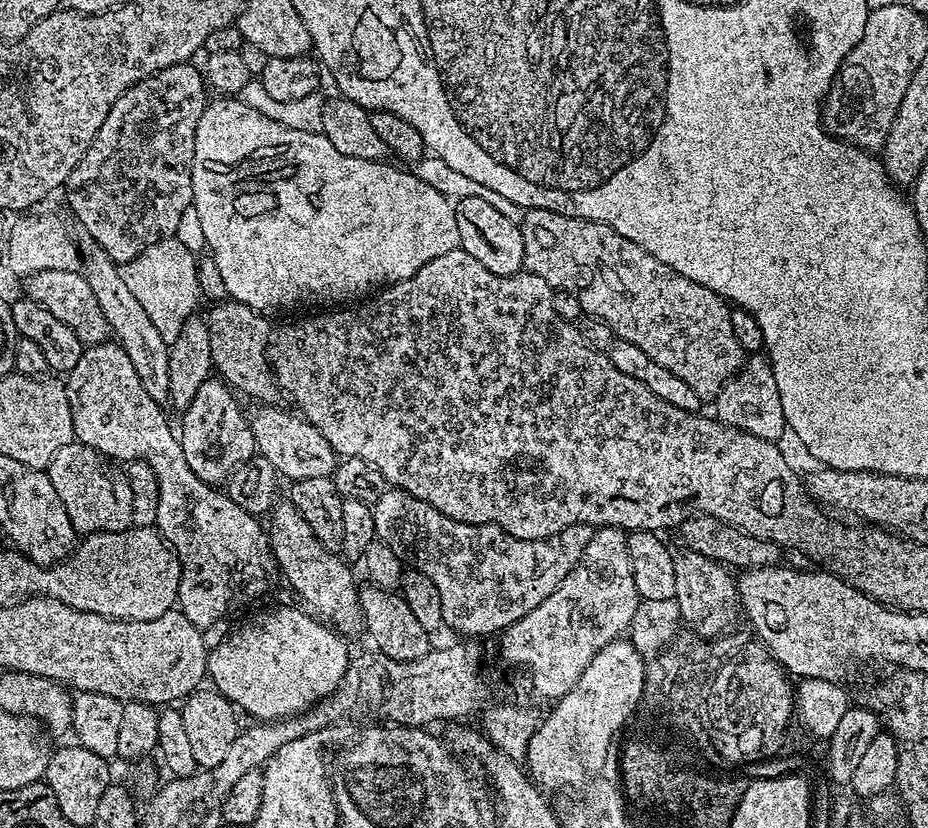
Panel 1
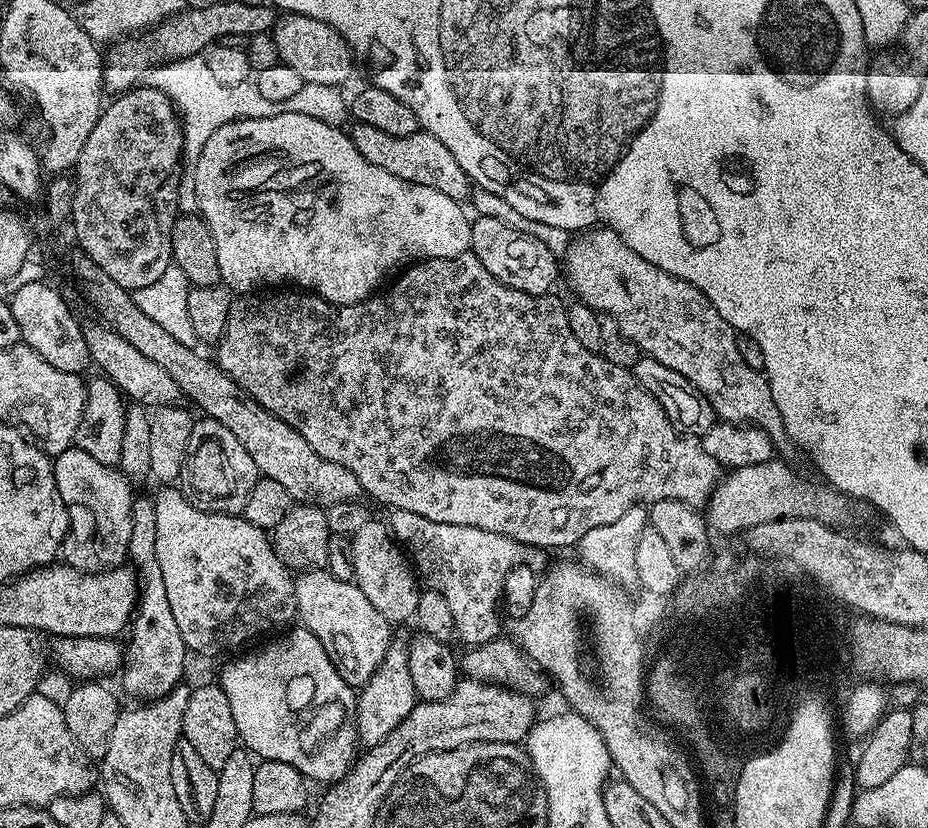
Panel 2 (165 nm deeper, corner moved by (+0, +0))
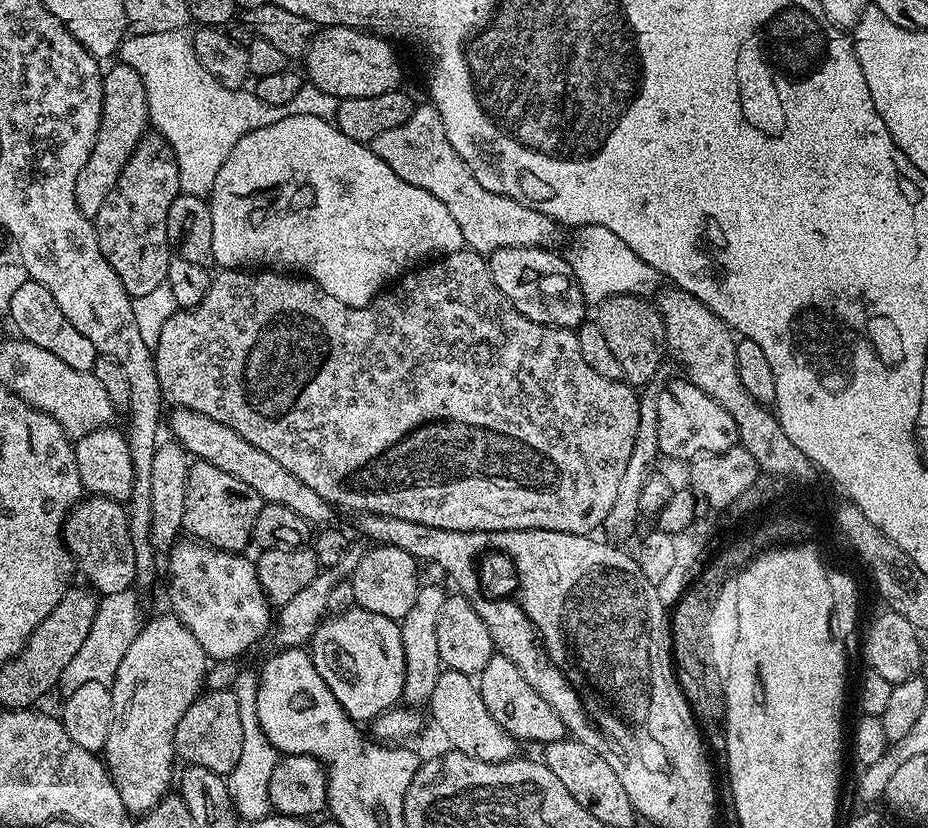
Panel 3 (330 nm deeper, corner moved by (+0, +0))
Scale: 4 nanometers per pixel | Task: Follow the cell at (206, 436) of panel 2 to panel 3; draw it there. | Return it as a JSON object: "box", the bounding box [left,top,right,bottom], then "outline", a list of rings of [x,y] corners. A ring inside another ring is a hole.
{"box":[182,460,261,553],"outline":[[[196,460],[189,463],[182,522],[184,523],[183,531],[191,539],[207,544],[210,548],[220,548],[223,552],[243,553],[245,551],[244,547],[249,547],[252,538],[252,527],[258,518],[261,507],[260,495],[250,486],[246,486],[246,482],[234,478],[234,474],[226,474],[226,470],[218,470],[218,466],[210,466],[210,462],[205,460]]]}

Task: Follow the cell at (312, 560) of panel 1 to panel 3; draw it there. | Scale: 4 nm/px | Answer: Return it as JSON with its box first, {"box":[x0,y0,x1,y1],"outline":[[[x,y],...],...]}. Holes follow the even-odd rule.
{"box":[310,606,404,722],"outline":[[[359,606],[329,615],[316,625],[310,641],[310,655],[318,674],[322,674],[322,682],[330,686],[330,694],[338,698],[342,710],[351,720],[371,722],[393,707],[403,695],[404,651],[400,625],[389,617]]]}

